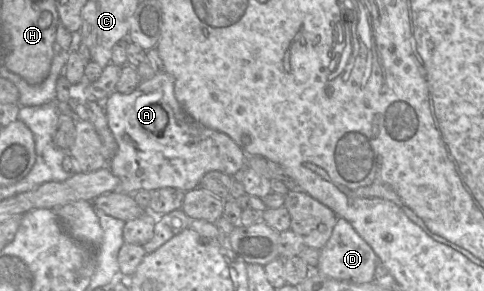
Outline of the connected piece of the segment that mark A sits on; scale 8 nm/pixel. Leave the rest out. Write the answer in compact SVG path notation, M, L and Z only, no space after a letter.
M166 72L140 82L129 94L114 91L102 105L109 129L117 144L116 153L108 164L113 175L119 179L119 186L113 192L132 195L138 190L153 191L167 187L187 192L198 187L202 176L210 171L232 176L245 168L247 155L229 136L205 127L182 108L175 97L174 79Z

